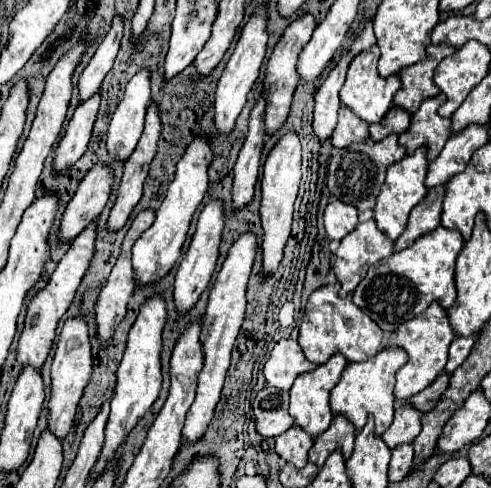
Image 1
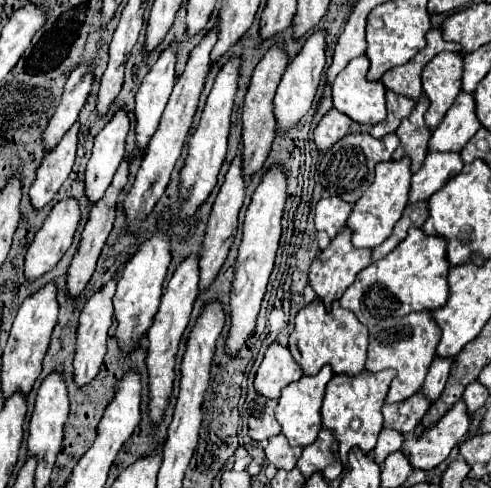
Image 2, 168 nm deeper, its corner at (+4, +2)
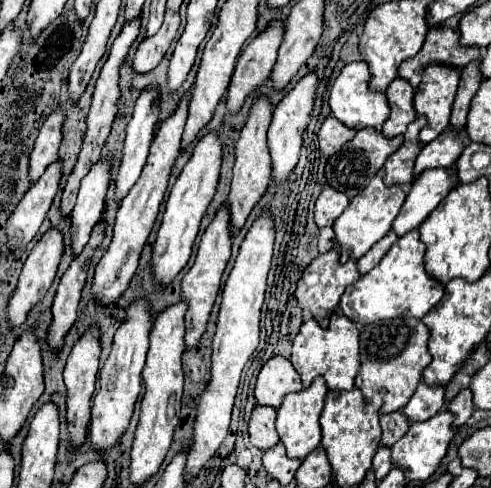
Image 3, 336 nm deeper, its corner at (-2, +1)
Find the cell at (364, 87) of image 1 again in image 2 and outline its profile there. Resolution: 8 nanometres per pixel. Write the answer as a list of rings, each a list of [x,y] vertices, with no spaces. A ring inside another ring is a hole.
[[[358,56],[332,82],[334,108],[362,126],[374,126],[386,118],[386,88],[380,80],[366,80],[368,66],[368,58]]]

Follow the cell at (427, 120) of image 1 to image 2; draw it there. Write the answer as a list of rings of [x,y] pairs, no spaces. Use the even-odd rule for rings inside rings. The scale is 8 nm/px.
[[[422,96],[416,102],[412,114],[408,118],[404,118],[400,128],[396,130],[396,134],[398,134],[400,142],[402,142],[402,148],[404,148],[406,156],[410,158],[410,162],[412,162],[410,164],[412,174],[422,166],[422,162],[426,158],[428,140],[430,140],[430,130],[424,124],[424,112],[426,110],[428,110],[428,100],[426,100],[426,96]]]

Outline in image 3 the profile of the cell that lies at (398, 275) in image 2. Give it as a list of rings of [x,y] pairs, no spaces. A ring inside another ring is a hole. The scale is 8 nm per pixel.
[[[418,231],[402,235],[388,255],[366,275],[350,285],[342,299],[340,311],[358,325],[370,325],[382,319],[394,317],[418,317],[422,319],[444,297],[444,285],[436,281],[424,267],[424,243],[418,239]]]

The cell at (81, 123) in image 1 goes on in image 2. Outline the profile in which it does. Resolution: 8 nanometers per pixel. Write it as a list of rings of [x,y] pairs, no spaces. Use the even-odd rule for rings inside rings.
[[[74,124],[64,134],[60,144],[44,156],[28,192],[34,210],[42,210],[68,178],[76,156],[76,144],[78,144],[78,124]]]

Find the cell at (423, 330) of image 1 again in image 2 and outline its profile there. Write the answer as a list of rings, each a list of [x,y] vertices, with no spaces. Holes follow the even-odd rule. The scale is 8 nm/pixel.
[[[428,310],[410,312],[402,318],[386,318],[382,322],[376,322],[370,328],[368,358],[366,358],[364,372],[374,374],[384,368],[396,370],[396,376],[394,376],[390,390],[388,390],[388,396],[386,396],[386,404],[402,402],[420,390],[420,386],[426,378],[426,372],[436,356],[438,342],[440,342],[440,328]]]

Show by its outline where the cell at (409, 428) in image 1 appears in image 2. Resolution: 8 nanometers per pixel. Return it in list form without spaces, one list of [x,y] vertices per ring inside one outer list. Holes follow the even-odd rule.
[[[382,430],[378,436],[378,444],[374,448],[374,462],[378,462],[382,466],[386,456],[400,450],[402,444],[404,444],[404,434],[394,432],[394,430]]]

